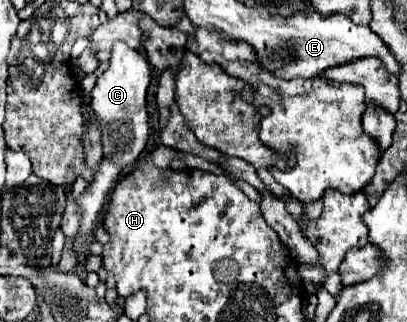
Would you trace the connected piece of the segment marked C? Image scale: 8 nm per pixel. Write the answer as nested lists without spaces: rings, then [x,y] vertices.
[[[116,42],[110,58],[110,68],[98,78],[92,90],[92,110],[102,128],[102,148],[108,158],[120,158],[120,168],[132,166],[142,152],[150,136],[148,110],[146,110],[146,90],[150,84],[148,60],[136,50],[128,48],[124,42]]]

